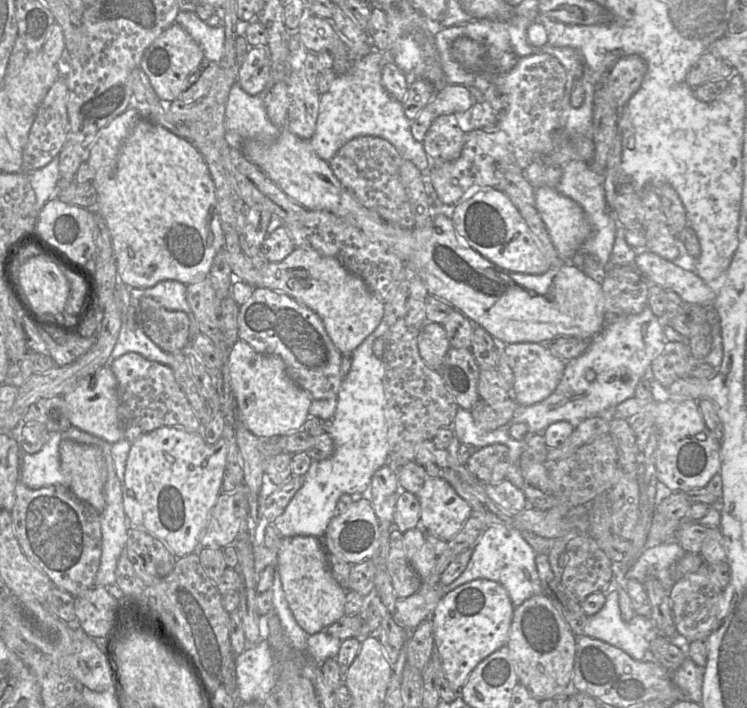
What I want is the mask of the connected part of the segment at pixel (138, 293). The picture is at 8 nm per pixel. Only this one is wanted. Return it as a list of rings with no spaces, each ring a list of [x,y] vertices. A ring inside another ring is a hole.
[[[165,280],[149,288],[129,288],[132,301],[142,297],[151,297],[170,311],[182,311],[187,314],[190,322],[190,343],[192,338],[200,333],[196,318],[186,298],[186,285],[175,280]]]

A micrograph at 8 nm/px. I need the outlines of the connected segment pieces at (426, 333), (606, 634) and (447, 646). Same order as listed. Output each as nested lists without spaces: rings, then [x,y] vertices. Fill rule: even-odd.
[[[426,322],[419,331],[418,350],[427,366],[439,372],[443,359],[450,348],[442,324]]]
[[[611,589],[606,595],[606,601],[599,612],[586,618],[584,635],[601,640],[615,646],[635,660],[641,661],[649,656],[650,642],[659,634],[650,616],[635,614],[633,618],[625,622],[621,618],[619,608],[619,594],[616,589]]]
[[[487,579],[467,582],[439,600],[430,617],[435,653],[453,691],[461,690],[472,670],[483,659],[507,645],[514,609],[506,589]]]

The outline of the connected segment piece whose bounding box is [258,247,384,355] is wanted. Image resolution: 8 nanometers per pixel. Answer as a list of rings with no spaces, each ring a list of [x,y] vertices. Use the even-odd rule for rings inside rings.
[[[297,247],[282,261],[269,262],[259,272],[261,281],[258,287],[284,292],[317,313],[342,355],[352,355],[383,320],[384,303],[370,291],[364,280],[346,269],[336,258],[321,255],[310,247]]]

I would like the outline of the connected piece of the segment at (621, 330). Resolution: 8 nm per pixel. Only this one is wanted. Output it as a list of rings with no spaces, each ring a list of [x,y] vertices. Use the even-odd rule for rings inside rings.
[[[649,306],[636,315],[610,318],[600,333],[590,340],[588,349],[582,355],[565,361],[561,380],[550,396],[539,403],[519,407],[510,422],[495,430],[486,431],[487,434],[493,436],[493,441],[490,441],[489,445],[503,444],[509,450],[510,465],[506,473],[506,480],[522,490],[523,476],[520,460],[522,453],[526,450],[527,442],[533,435],[542,434],[550,424],[559,421],[567,421],[576,427],[587,418],[613,417],[613,409],[618,404],[634,397],[638,382],[642,378],[651,379],[651,363],[662,353],[666,342],[688,343],[688,340],[689,338],[657,318]],[[589,369],[596,373],[595,380],[592,382],[585,379],[585,373]],[[516,423],[527,425],[528,431],[521,440],[516,440],[509,434],[510,426]]]

